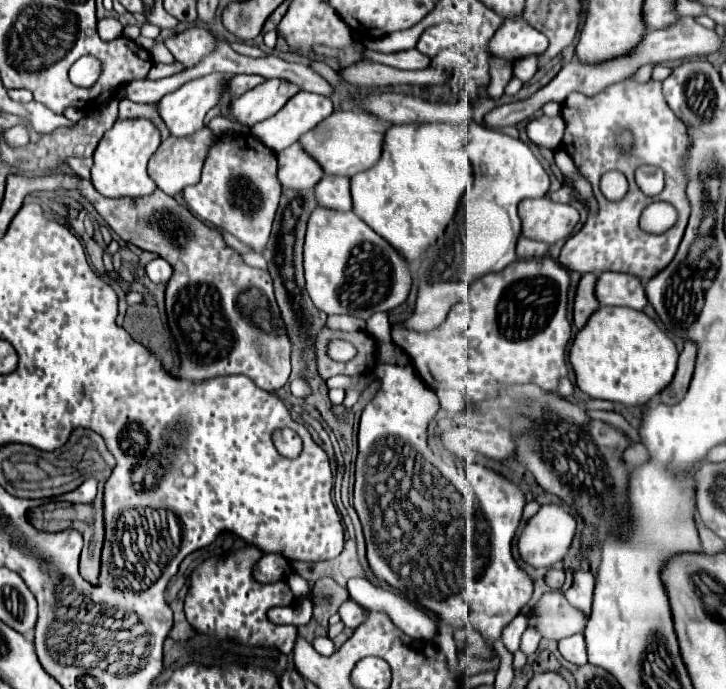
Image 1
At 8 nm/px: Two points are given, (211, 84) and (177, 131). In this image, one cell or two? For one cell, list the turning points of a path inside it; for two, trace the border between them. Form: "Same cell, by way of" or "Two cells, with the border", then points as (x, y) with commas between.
Same cell, by way of (198, 89)

